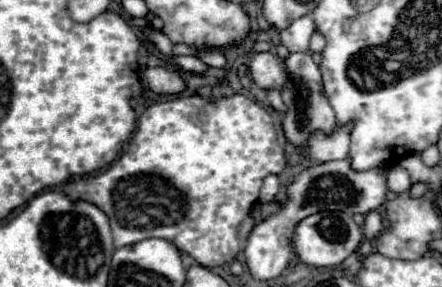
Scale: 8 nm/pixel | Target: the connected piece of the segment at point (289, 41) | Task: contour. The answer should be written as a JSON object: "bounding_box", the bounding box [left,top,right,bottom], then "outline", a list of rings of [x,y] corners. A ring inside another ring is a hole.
{"bounding_box":[280,16,314,52],"outline":[[[302,16],[296,22],[292,22],[286,30],[280,32],[280,42],[290,52],[308,52],[310,36],[314,34],[314,20],[310,16]]]}

